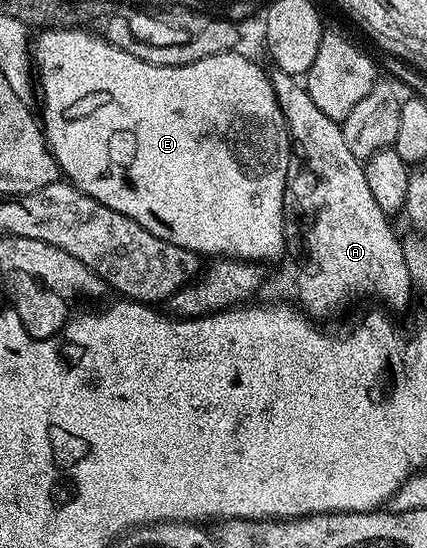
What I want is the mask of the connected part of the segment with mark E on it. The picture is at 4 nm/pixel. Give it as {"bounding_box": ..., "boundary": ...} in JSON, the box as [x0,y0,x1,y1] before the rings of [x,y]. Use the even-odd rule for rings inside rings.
{"bounding_box":[32,28,292,263],"boundary":[[[59,28],[60,30],[44,30],[40,35],[35,35],[34,45],[32,46],[32,56],[34,59],[34,74],[38,79],[38,90],[44,93],[44,118],[42,114],[42,129],[44,138],[48,142],[48,151],[54,156],[54,160],[60,166],[61,175],[67,181],[71,182],[86,196],[90,196],[94,200],[98,200],[102,204],[106,204],[106,208],[114,208],[114,212],[122,212],[122,216],[130,216],[130,220],[134,220],[138,224],[142,224],[142,228],[146,228],[146,232],[150,232],[154,236],[158,236],[162,240],[166,240],[170,244],[178,244],[178,248],[186,248],[192,250],[198,256],[223,256],[225,258],[244,259],[248,262],[267,263],[267,258],[272,258],[276,253],[285,249],[284,241],[284,224],[282,221],[282,203],[284,201],[284,189],[286,188],[286,180],[288,179],[288,162],[292,158],[292,144],[288,141],[288,128],[284,125],[284,117],[278,108],[278,102],[274,96],[272,82],[269,75],[260,68],[256,62],[251,62],[246,55],[241,52],[229,52],[226,54],[215,54],[214,56],[206,56],[202,60],[194,60],[190,64],[182,64],[181,66],[159,66],[158,64],[150,64],[146,60],[138,60],[138,56],[134,56],[130,52],[126,52],[122,48],[118,48],[114,44],[110,44],[108,39],[99,33],[91,34],[88,30],[78,30],[79,28]]]}

